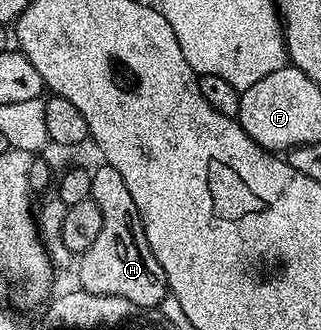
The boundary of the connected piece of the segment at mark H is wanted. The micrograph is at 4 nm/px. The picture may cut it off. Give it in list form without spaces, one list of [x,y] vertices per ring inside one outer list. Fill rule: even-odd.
[[[105,164],[93,167],[90,196],[96,200],[96,204],[100,204],[104,225],[100,227],[100,236],[96,236],[92,248],[77,259],[77,285],[90,294],[120,296],[124,300],[132,300],[132,304],[137,306],[161,307],[162,301],[168,296],[164,268],[160,268],[156,256],[152,256],[142,217],[120,172]]]

